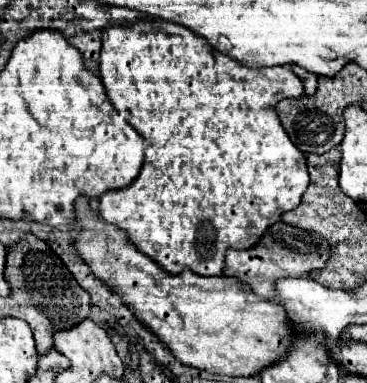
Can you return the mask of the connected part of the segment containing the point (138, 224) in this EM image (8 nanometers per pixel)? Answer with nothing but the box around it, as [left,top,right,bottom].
[99,21,309,277]

